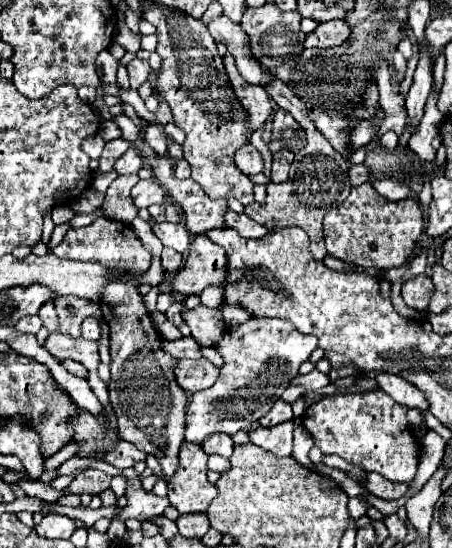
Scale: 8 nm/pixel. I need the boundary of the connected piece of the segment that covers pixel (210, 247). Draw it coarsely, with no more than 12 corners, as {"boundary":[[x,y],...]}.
{"boundary":[[195,235],[173,291],[199,295],[221,285],[223,247]]}

